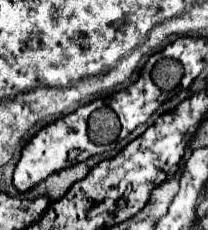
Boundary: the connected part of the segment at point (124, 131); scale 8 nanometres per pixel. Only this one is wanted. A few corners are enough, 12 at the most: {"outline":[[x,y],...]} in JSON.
{"outline":[[146,63],[136,83],[108,107],[120,117],[120,139],[162,105],[164,91]]}

